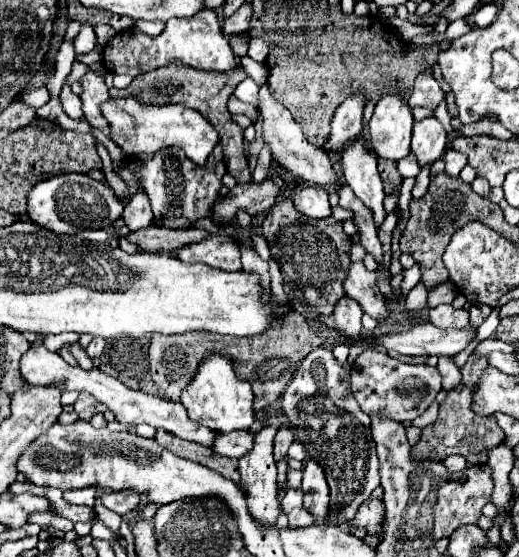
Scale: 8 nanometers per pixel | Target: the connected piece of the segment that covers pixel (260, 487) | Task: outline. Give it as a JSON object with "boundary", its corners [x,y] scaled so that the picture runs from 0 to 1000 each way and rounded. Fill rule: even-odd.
{"boundary":[[[524,749],[509,756],[505,770],[489,781],[489,803],[459,824],[462,831],[462,853],[466,853],[466,871],[474,874],[478,889],[478,910],[486,917],[486,928],[501,932],[505,939],[532,939],[536,921],[539,921],[539,899],[536,899],[536,864],[532,864],[532,835],[524,820],[524,803],[528,803],[528,781],[543,767],[543,759]]]}

